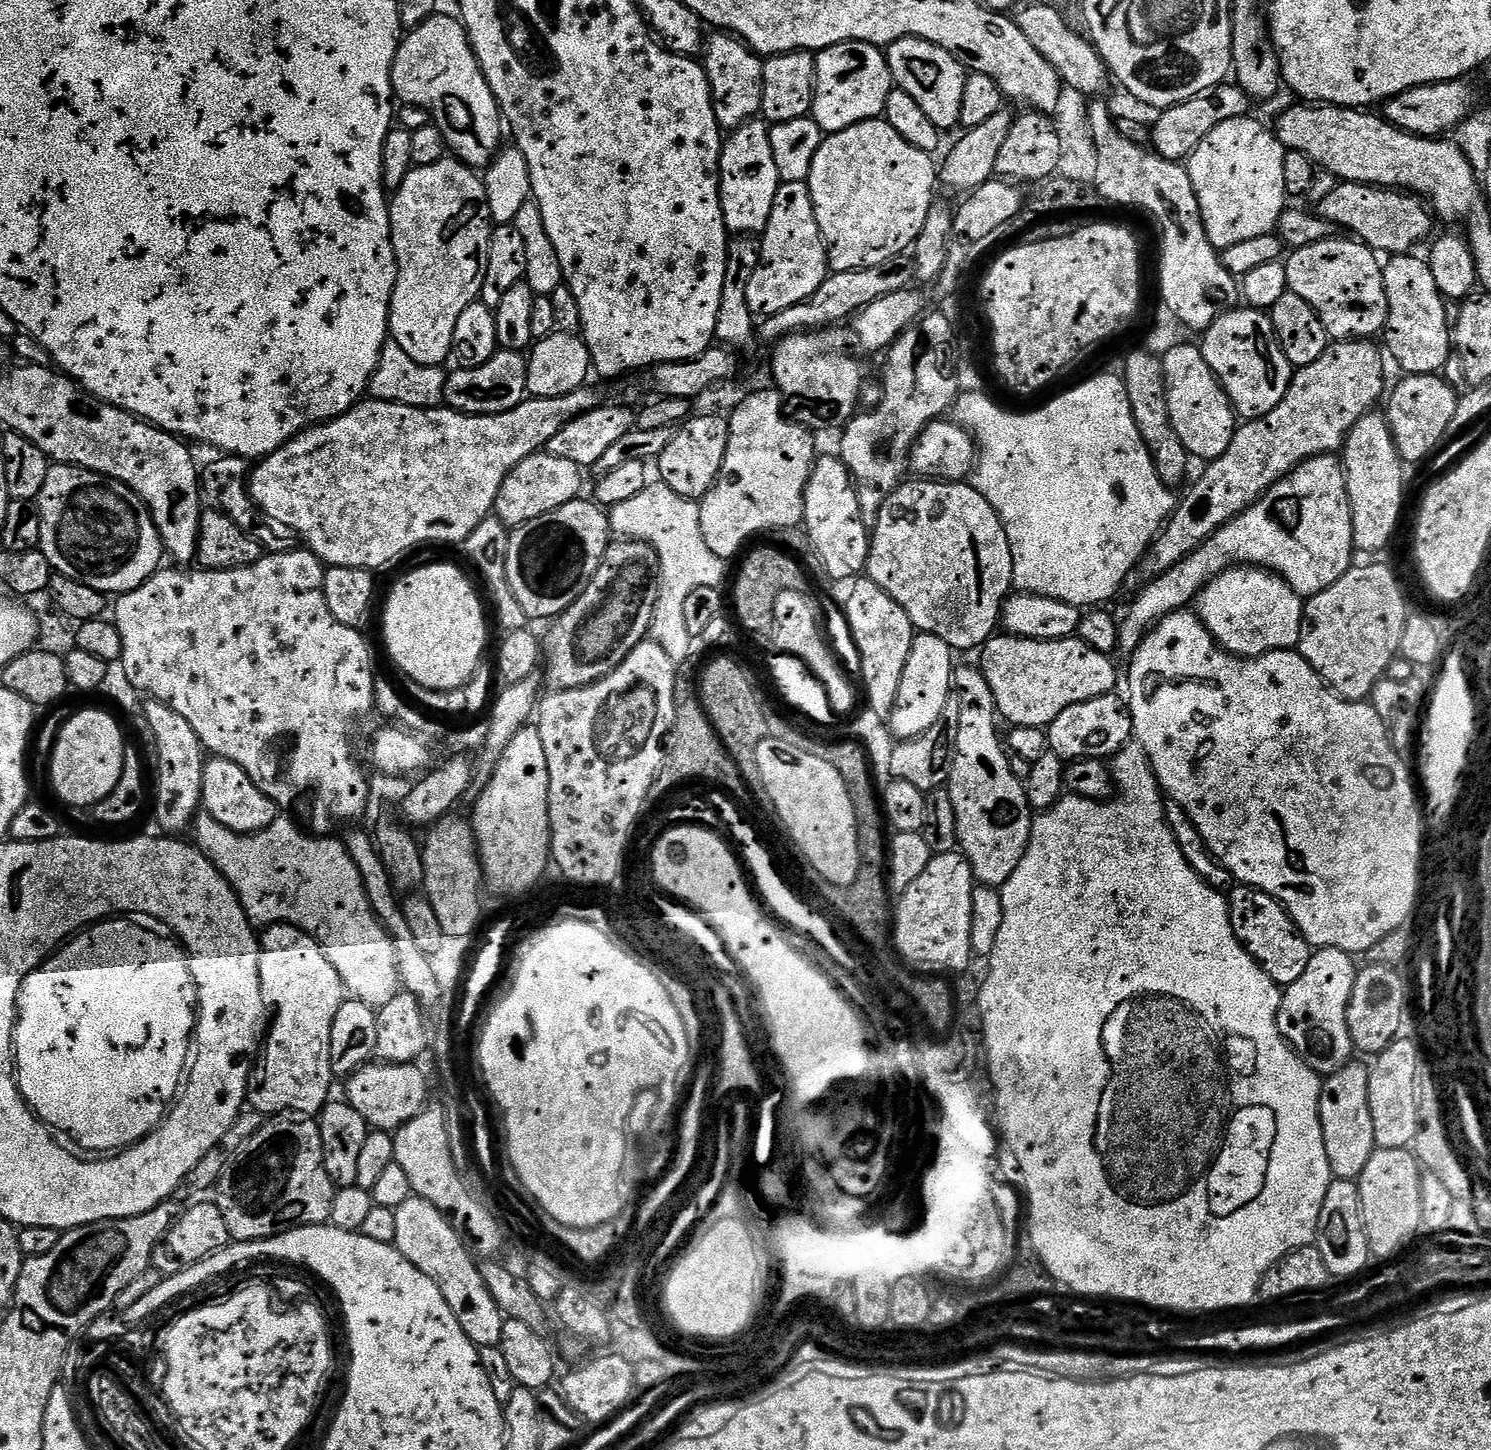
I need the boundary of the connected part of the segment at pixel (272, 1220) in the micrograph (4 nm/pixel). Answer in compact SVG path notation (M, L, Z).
M272 1118L260 1127L258 1134L250 1138L228 1161L228 1169L222 1174L214 1189L214 1202L226 1218L228 1235L233 1241L269 1240L291 1228L305 1228L330 1221L330 1206L336 1197L336 1188L330 1174L324 1169L322 1134L320 1125L312 1118Z

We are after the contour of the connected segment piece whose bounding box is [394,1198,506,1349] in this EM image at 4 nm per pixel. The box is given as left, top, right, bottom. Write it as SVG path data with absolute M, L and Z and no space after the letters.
M419 1198L402 1202L402 1206L398 1206L395 1210L398 1218L398 1234L394 1245L396 1249L415 1268L422 1270L422 1274L426 1274L426 1278L430 1278L430 1282L434 1282L434 1286L438 1286L438 1290L442 1290L442 1298L446 1298L446 1306L450 1306L450 1310L454 1310L454 1318L458 1318L458 1326L462 1326L462 1330L466 1330L466 1338L470 1338L470 1342L474 1342L479 1349L486 1346L499 1348L502 1326L506 1318L498 1310L498 1302L494 1302L490 1290L486 1290L486 1282L482 1282L477 1257L473 1255L468 1245L462 1242L462 1238L456 1233L447 1216L441 1214L434 1206L430 1206L430 1202Z

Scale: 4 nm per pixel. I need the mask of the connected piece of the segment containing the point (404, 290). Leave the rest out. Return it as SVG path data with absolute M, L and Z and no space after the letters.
M445 158L434 162L434 166L413 167L406 174L406 182L395 188L388 213L398 266L388 311L391 339L396 340L398 346L402 346L402 350L414 358L414 362L426 366L443 365L443 360L447 361L452 355L454 326L458 326L458 317L462 310L466 310L466 306L479 301L482 290L490 234L494 227L486 198L486 186L483 179L467 164L455 158Z

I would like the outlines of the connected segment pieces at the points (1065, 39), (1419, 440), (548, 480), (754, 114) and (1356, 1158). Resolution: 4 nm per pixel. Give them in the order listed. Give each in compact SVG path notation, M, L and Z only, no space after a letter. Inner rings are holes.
M1032 4L1021 7L1014 16L1016 25L1030 38L1030 46L1050 62L1050 66L1058 73L1061 81L1068 84L1076 92L1081 92L1087 98L1096 98L1101 95L1100 92L1110 84L1110 73L1108 65L1096 51L1091 39L1079 36L1070 25L1064 21L1064 16L1056 8L1051 8L1048 4ZM1084 39L1084 40L1083 40Z
M1440 374L1431 376L1405 375L1400 379L1404 380L1397 382L1393 392L1391 389L1387 393L1386 419L1390 426L1390 434L1394 438L1394 446L1398 450L1401 460L1412 465L1418 463L1419 460L1426 459L1443 442L1444 436L1449 435L1448 427L1451 418L1454 417L1458 395Z
M547 450L536 452L530 458L518 462L514 470L502 482L502 490L496 499L494 515L509 528L530 522L534 518L542 518L542 514L550 514L550 510L558 510L571 500L581 495L583 486L582 469L566 458L558 458Z
M717 31L707 37L702 53L702 67L712 91L714 118L725 133L731 134L761 115L764 89L764 60L739 36Z
M1349 1062L1323 1081L1320 1089L1320 1121L1322 1138L1326 1142L1326 1158L1337 1180L1359 1181L1370 1154L1377 1150L1374 1138L1374 1118L1370 1118L1370 1068L1367 1063Z

